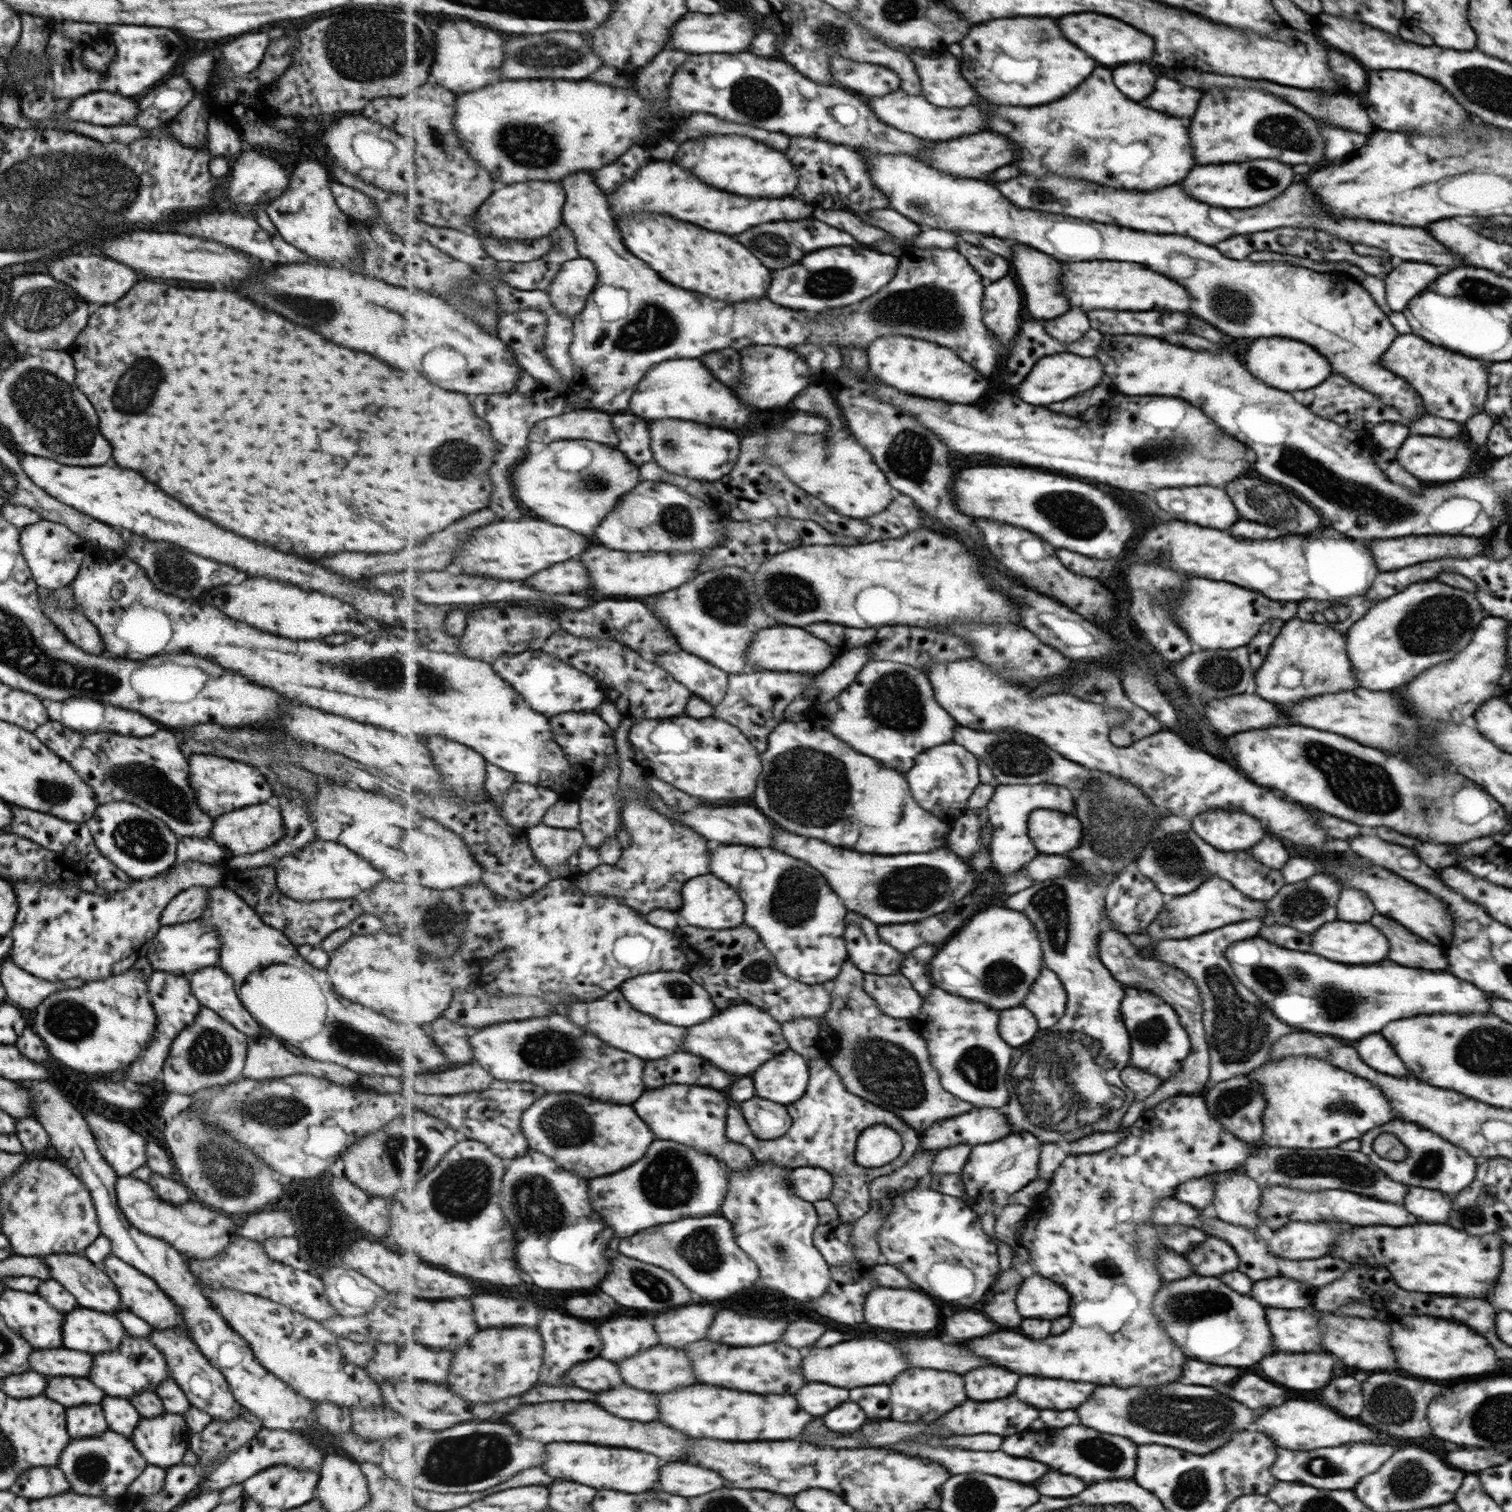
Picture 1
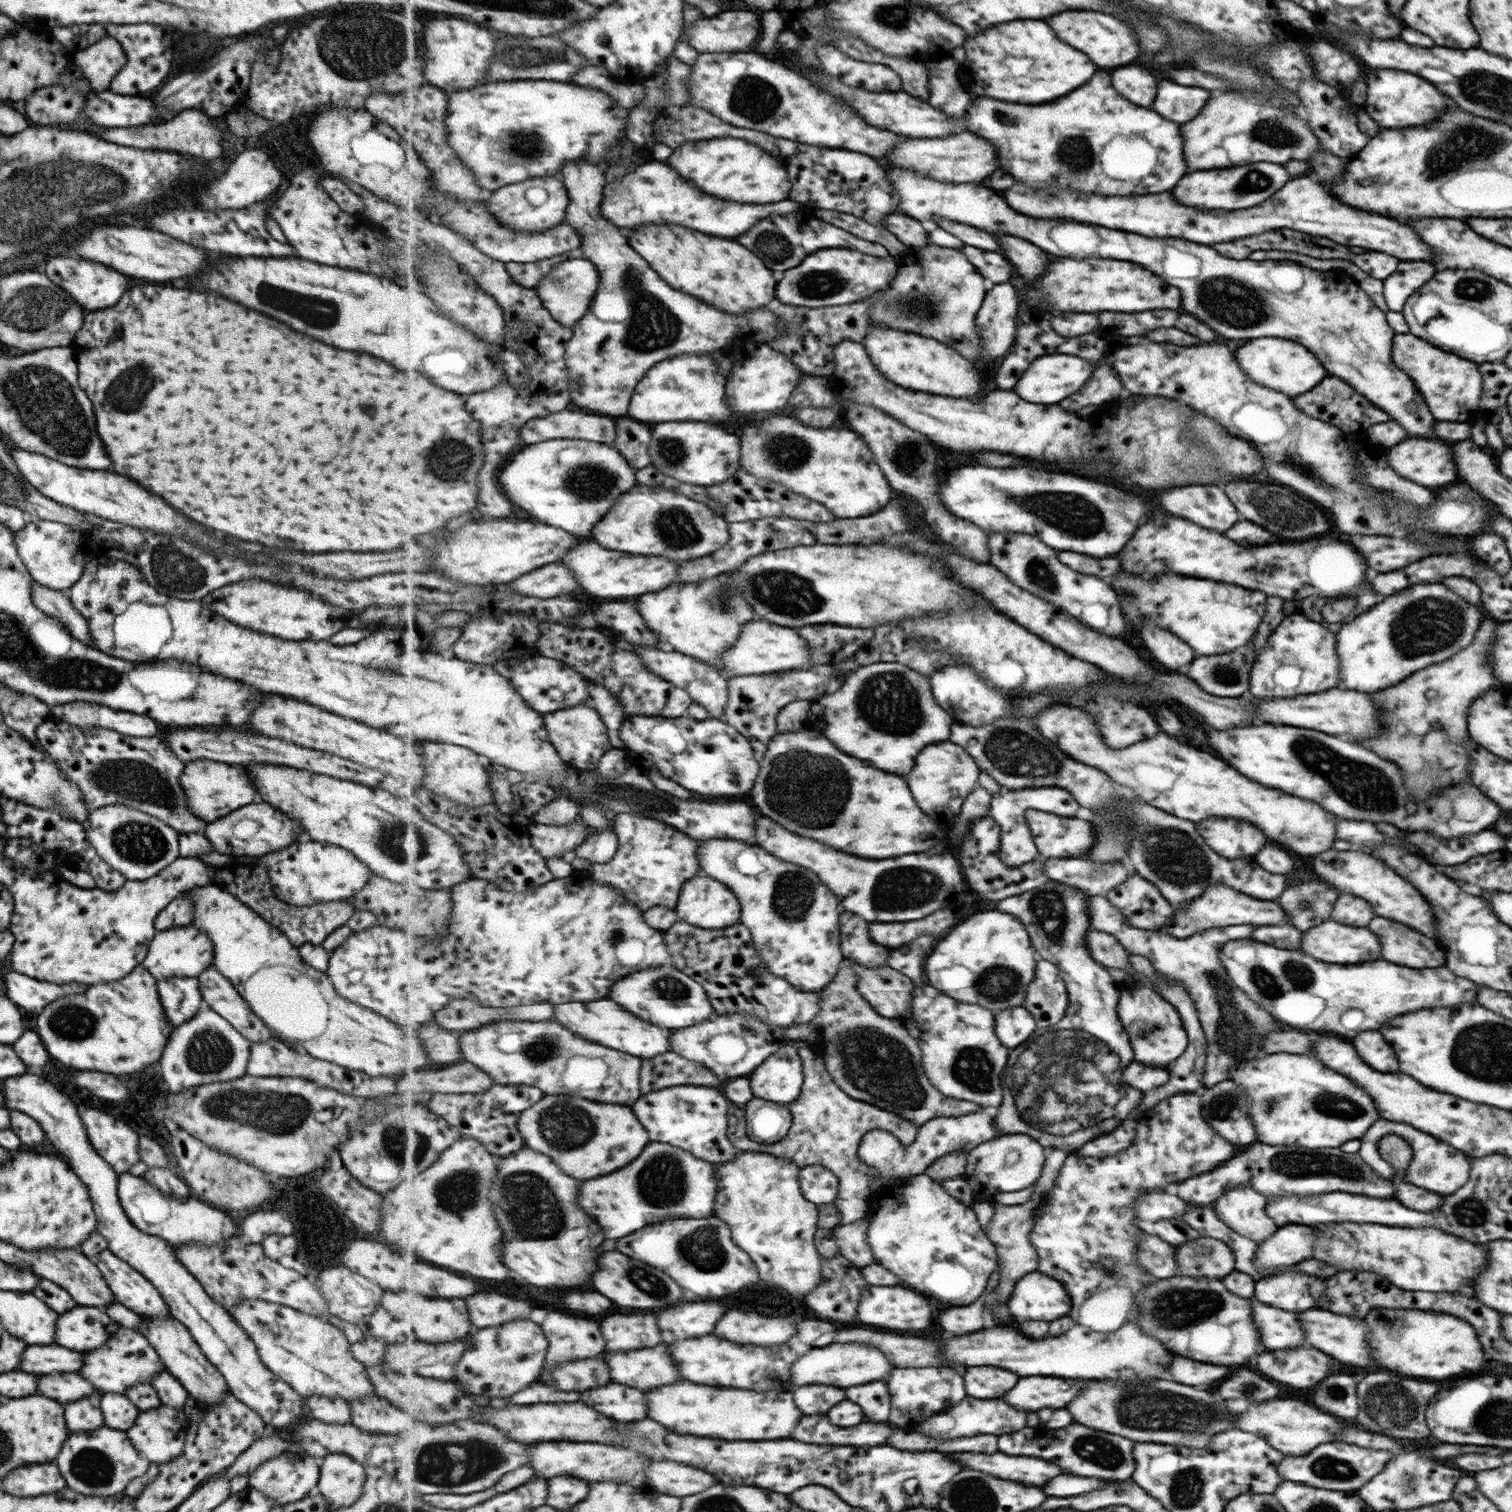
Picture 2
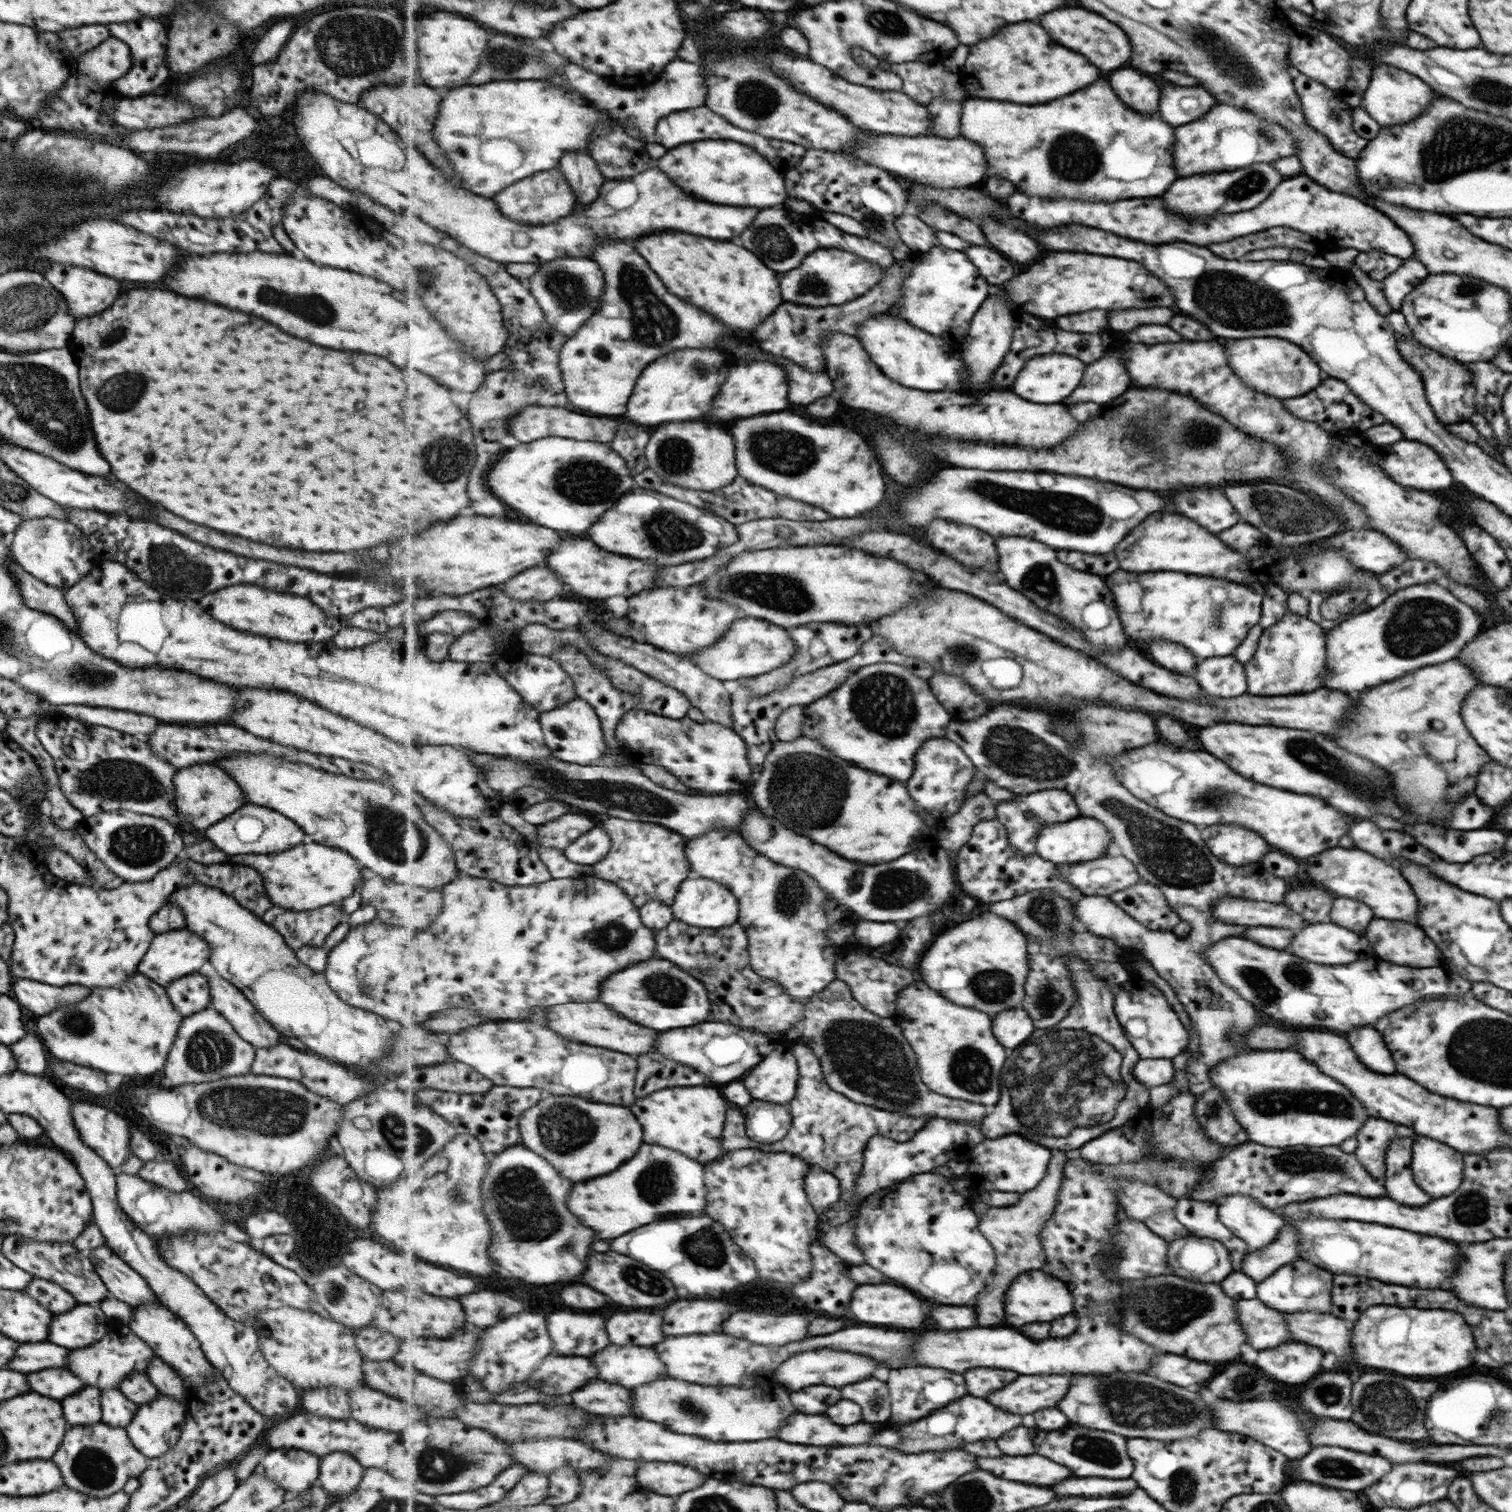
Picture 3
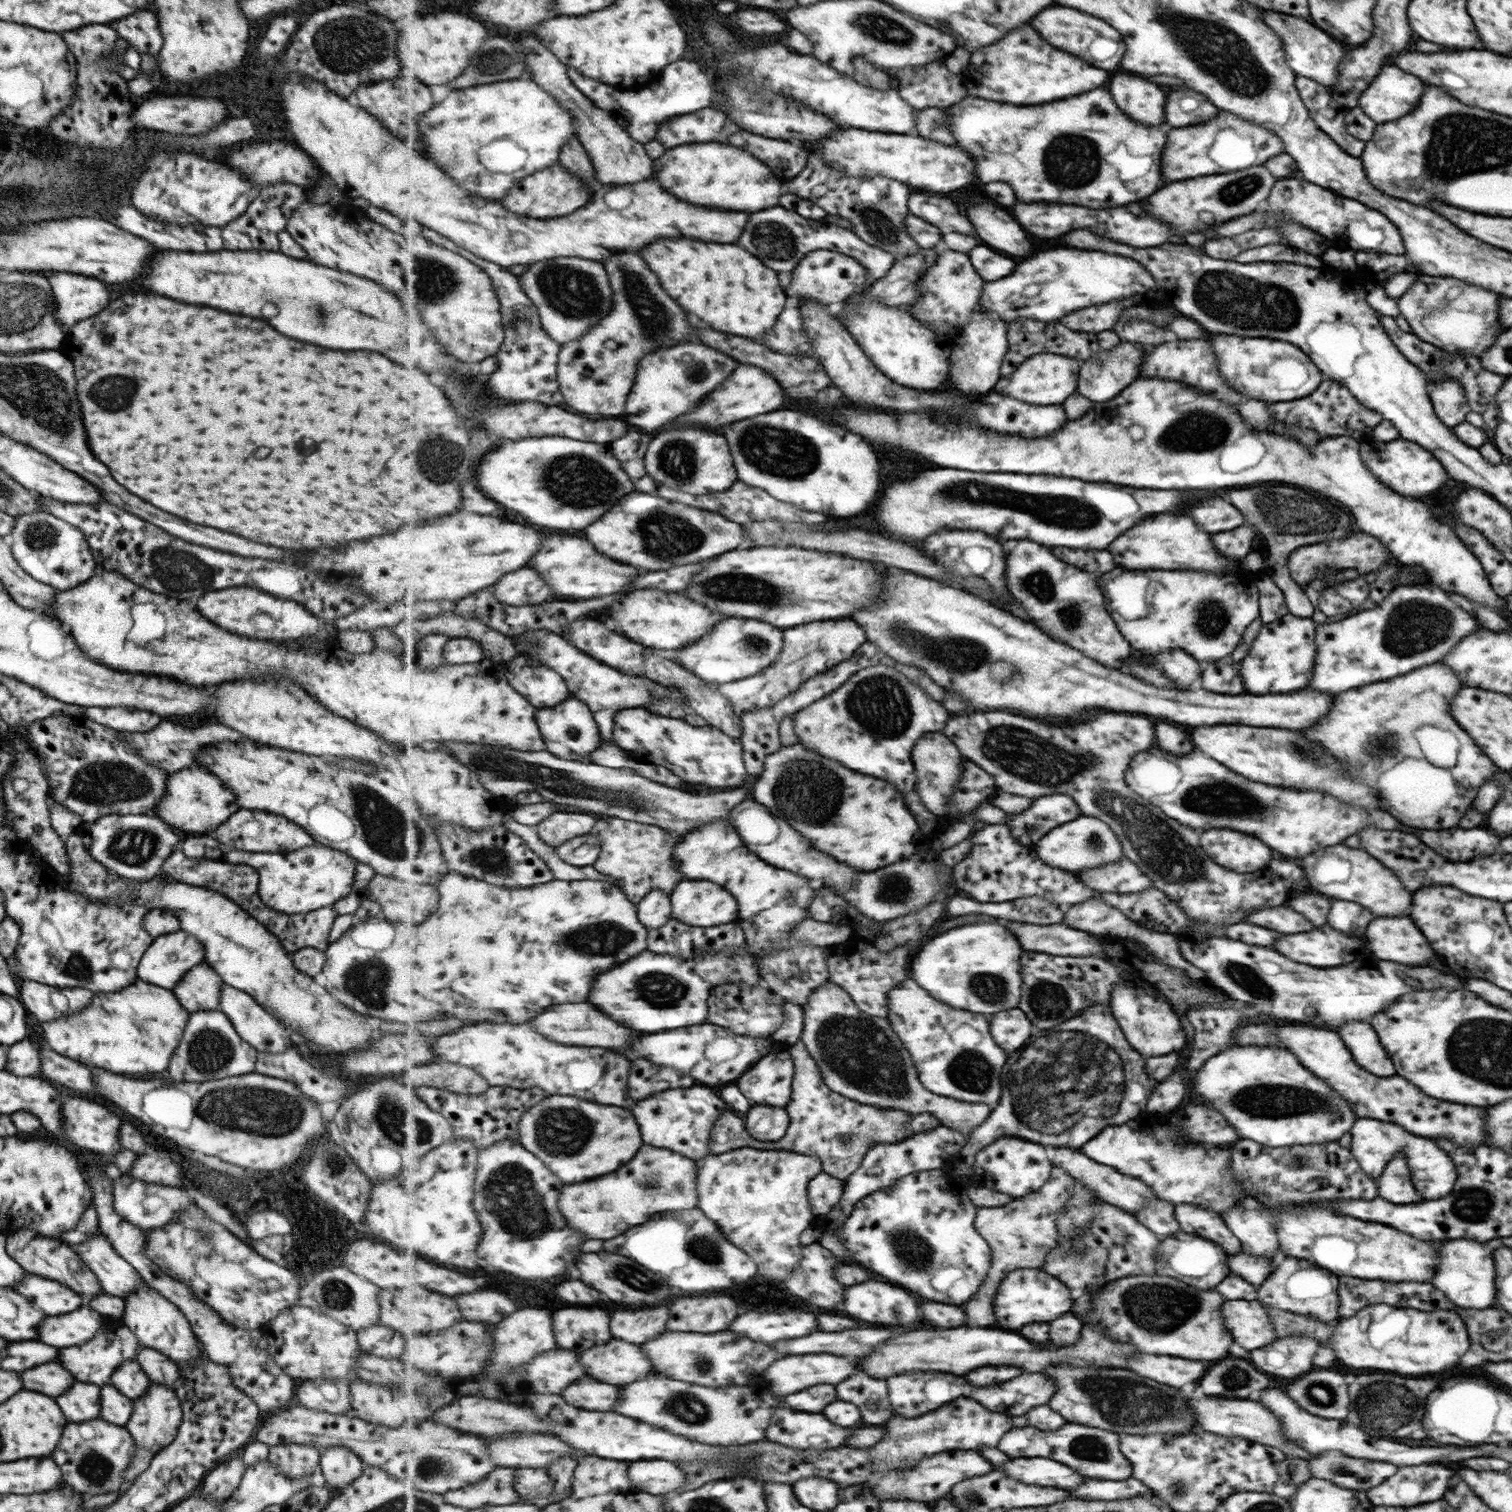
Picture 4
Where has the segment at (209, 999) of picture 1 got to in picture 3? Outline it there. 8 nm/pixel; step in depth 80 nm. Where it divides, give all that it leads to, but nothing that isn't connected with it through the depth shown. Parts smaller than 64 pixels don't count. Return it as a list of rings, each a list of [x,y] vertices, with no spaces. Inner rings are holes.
[[[219,975],[208,978],[211,1008],[233,1027],[241,1040],[254,1048],[269,1048],[279,1040],[277,1030],[269,1026],[238,988]]]

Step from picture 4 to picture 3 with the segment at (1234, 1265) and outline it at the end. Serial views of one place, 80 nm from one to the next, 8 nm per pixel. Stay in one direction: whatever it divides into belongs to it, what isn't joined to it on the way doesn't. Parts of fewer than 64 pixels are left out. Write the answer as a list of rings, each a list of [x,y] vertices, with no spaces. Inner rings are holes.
[[[1285,1222],[1280,1228],[1280,1234],[1270,1243],[1268,1247],[1248,1252],[1238,1268],[1245,1276],[1253,1282],[1265,1280],[1276,1268],[1299,1259],[1299,1243],[1296,1230]]]

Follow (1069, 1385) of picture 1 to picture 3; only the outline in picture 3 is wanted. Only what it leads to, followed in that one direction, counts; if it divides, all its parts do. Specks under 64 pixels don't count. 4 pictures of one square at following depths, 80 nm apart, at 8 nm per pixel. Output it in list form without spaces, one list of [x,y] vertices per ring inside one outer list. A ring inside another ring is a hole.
[[[1019,1376],[1013,1384],[1005,1386],[1003,1390],[989,1394],[987,1400],[993,1400],[993,1404],[1005,1408],[1007,1412],[1033,1414],[1041,1408],[1057,1406],[1067,1392],[1069,1392],[1069,1376]]]

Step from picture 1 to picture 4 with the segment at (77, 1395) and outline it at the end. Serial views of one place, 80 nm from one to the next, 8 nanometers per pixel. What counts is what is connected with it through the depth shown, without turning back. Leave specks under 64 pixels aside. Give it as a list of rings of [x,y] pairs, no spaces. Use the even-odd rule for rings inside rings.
[[[47,1362],[47,1364],[33,1366],[29,1370],[23,1370],[19,1372],[19,1378],[25,1390],[35,1390],[51,1398],[55,1398],[65,1388],[69,1388],[69,1384],[73,1384],[71,1374],[65,1372],[57,1362]]]

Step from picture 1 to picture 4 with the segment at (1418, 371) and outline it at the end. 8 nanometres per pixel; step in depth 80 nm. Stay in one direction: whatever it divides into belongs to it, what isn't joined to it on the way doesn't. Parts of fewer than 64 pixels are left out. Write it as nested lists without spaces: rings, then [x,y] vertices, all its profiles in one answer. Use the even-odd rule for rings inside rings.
[[[1452,378],[1438,380],[1432,384],[1428,391],[1428,397],[1432,404],[1435,416],[1447,428],[1453,428],[1464,421],[1465,415],[1470,411],[1465,400],[1464,390],[1461,385]]]

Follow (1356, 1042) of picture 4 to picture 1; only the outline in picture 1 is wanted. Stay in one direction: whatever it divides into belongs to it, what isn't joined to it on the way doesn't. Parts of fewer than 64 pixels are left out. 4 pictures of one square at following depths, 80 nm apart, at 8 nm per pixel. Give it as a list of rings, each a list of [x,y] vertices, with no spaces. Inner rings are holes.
[[[1365,1036],[1365,1040],[1357,1039],[1357,1052],[1361,1060],[1365,1060],[1365,1064],[1369,1068],[1376,1069],[1377,1072],[1389,1074],[1389,1076],[1411,1076],[1413,1072],[1409,1072],[1407,1067],[1403,1068],[1401,1060],[1395,1056],[1395,1052],[1391,1050],[1391,1046],[1379,1036]]]

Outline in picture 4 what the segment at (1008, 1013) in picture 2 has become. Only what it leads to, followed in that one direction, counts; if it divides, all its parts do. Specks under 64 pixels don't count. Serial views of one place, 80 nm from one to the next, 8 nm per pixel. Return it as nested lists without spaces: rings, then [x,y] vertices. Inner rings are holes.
[[[1020,1007],[992,1015],[991,1029],[997,1044],[1010,1054],[1021,1051],[1036,1031],[1032,1020]]]

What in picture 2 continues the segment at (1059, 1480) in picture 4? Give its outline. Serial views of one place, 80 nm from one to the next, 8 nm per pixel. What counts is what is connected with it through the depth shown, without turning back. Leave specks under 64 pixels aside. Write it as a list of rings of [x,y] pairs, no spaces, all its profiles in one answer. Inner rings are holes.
[[[1003,1452],[999,1454],[953,1454],[959,1462],[963,1462],[965,1468],[981,1470],[993,1476],[1001,1476],[1003,1480],[1017,1480],[1031,1486],[1043,1486],[1055,1476],[1061,1476],[1063,1470],[1057,1464],[1051,1464],[1043,1458],[1031,1458],[1031,1456],[1007,1456]]]

